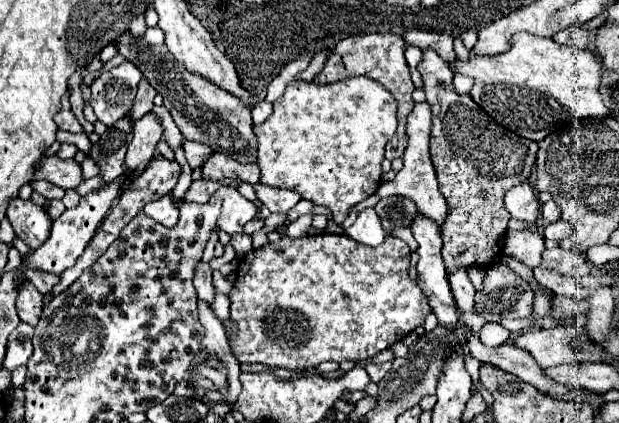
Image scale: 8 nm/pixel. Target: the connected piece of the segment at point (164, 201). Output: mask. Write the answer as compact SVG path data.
M165 195L165 197L157 199L157 201L147 203L143 211L145 211L149 217L153 217L155 221L159 221L161 225L165 225L165 227L175 227L175 225L177 225L177 219L179 219L179 211L177 211L177 207L171 203L171 197L169 197L169 195Z

